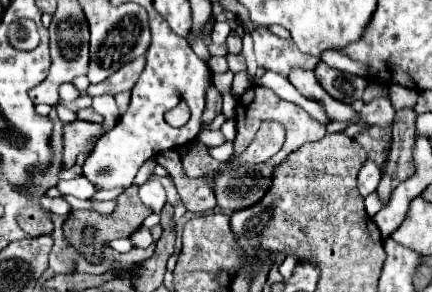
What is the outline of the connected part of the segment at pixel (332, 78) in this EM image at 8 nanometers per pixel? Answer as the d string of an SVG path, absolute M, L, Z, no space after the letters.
M318 63L314 73L316 73L316 79L320 81L320 85L328 91L328 95L332 95L334 99L338 99L342 103L360 101L364 89L368 85L366 79L338 71L338 69L332 69L326 63Z

